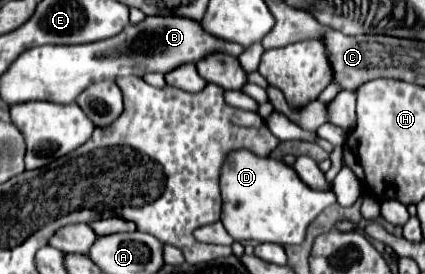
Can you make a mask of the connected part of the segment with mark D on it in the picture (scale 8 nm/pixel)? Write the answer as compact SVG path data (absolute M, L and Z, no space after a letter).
M235 151L227 157L221 173L223 215L221 221L235 241L257 241L277 245L299 245L307 226L329 205L335 203L333 191L307 187L293 167L283 161L257 157L249 151Z

